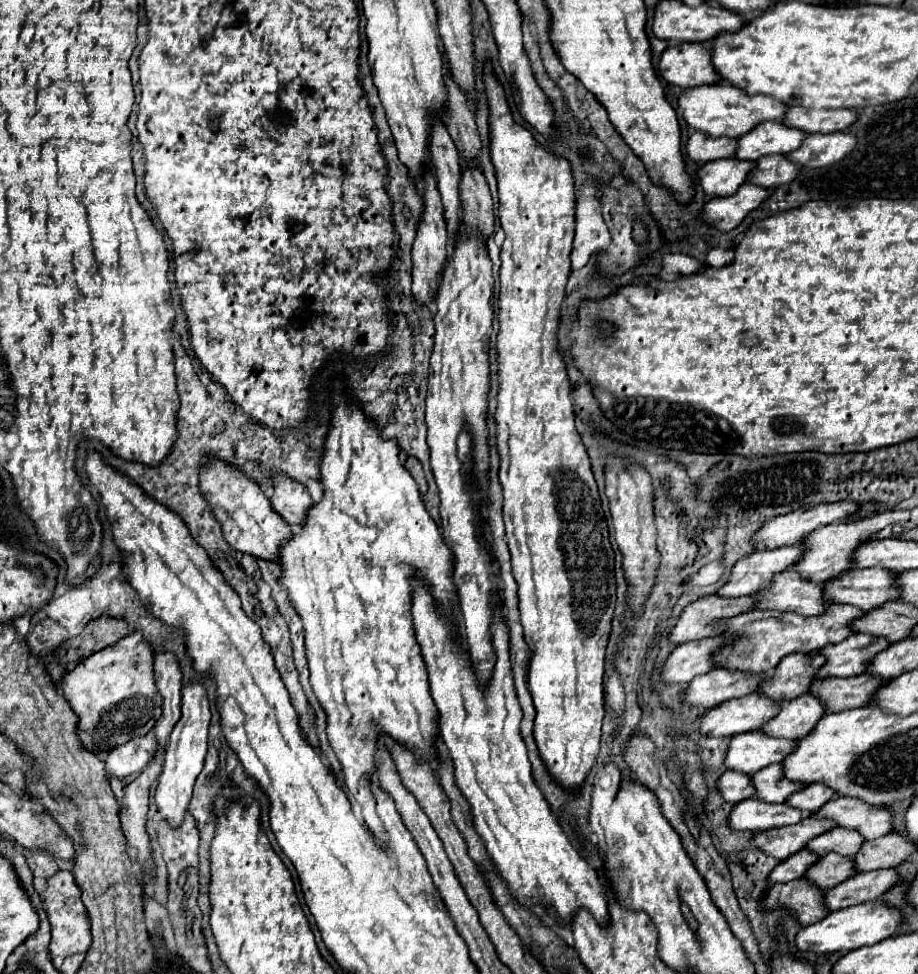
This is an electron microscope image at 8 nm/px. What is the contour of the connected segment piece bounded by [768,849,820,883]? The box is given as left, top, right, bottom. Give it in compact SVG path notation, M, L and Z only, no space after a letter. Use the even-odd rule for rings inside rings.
M808 849L788 857L786 861L782 861L772 873L770 873L770 883L788 883L788 881L794 881L794 879L800 879L806 875L808 867L812 863L816 863L820 857Z

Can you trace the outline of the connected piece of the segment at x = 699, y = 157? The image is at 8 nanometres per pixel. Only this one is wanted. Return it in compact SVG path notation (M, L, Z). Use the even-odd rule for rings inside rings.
M696 131L686 145L688 157L696 163L708 163L716 159L736 157L736 139L730 137L710 137Z

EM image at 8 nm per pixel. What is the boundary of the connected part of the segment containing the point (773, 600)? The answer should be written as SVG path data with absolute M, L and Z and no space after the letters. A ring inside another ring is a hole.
M784 571L776 575L770 589L760 591L756 597L760 603L758 609L776 609L776 611L794 611L806 617L824 615L830 601L822 595L824 585L806 581L796 571Z

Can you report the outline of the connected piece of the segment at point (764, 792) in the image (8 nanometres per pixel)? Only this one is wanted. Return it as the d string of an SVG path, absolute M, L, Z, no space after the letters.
M780 763L760 769L758 773L752 775L752 781L756 787L756 797L768 803L784 803L788 795L806 787L806 783L792 783L784 779L784 771Z

